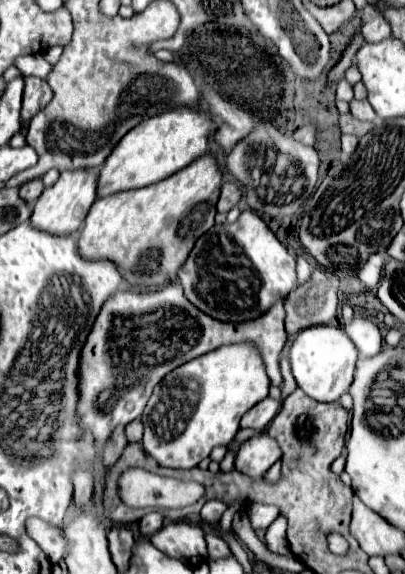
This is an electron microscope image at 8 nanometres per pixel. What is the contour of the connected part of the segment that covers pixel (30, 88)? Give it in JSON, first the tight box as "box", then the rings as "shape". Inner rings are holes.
{"box":[22,76,54,120],"shape":[[[36,76],[24,78],[24,100],[22,100],[22,120],[30,120],[34,114],[38,114],[50,100],[54,92],[48,86],[46,80]]]}

